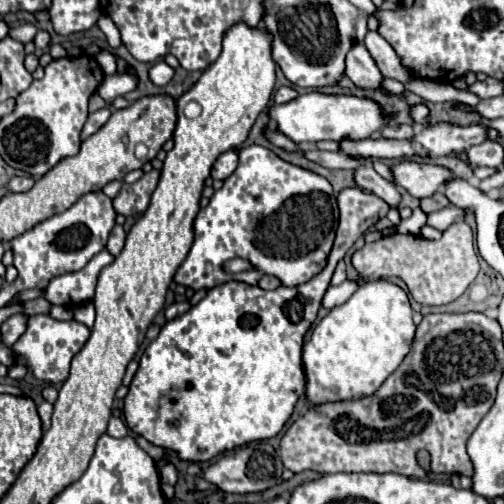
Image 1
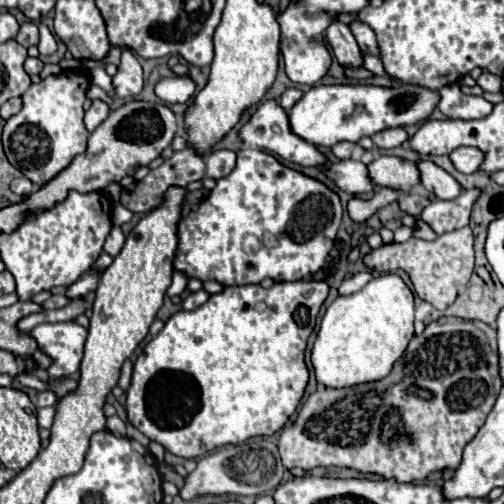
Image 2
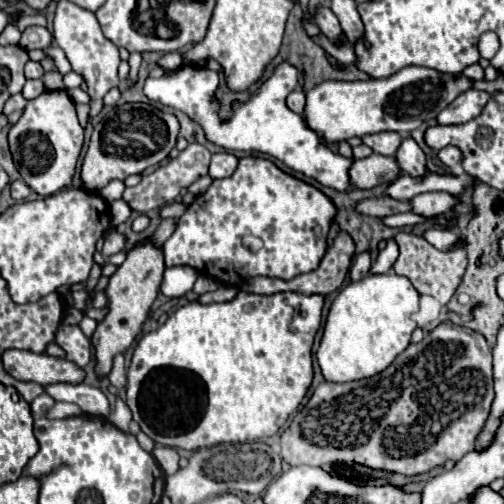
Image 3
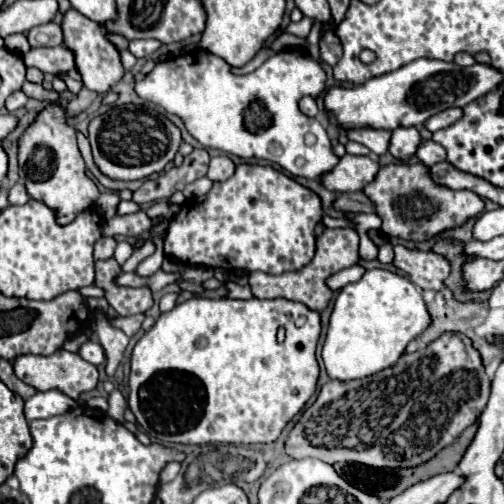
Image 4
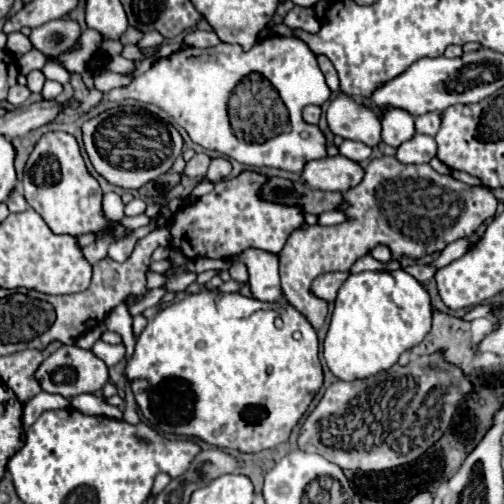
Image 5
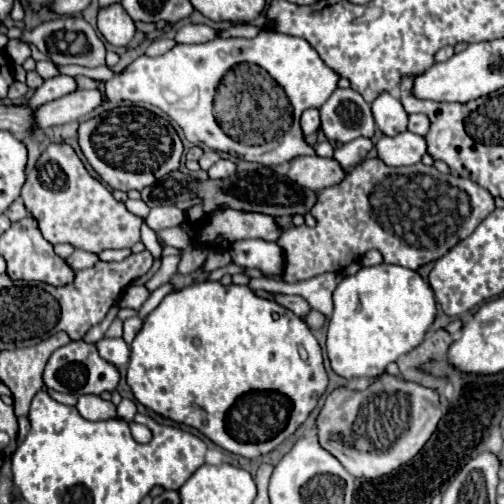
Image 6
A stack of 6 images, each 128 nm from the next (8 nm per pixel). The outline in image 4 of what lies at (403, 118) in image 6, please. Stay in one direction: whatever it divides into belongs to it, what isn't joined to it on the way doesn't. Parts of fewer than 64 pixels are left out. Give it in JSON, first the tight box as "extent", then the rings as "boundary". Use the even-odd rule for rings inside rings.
{"extent":[388,126,420,160],"boundary":[[[398,126],[390,132],[390,146],[388,152],[396,160],[410,160],[416,154],[416,144],[420,144],[420,132],[416,126]]]}

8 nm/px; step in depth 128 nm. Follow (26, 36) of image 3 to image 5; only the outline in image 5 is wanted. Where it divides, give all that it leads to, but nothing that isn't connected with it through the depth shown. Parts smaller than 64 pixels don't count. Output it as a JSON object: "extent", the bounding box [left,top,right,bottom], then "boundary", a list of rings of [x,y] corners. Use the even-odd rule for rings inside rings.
{"extent":[30,18,82,58],"boundary":[[[60,18],[60,20],[50,20],[50,22],[34,28],[30,34],[30,42],[42,54],[46,54],[50,58],[58,58],[64,52],[78,48],[80,34],[82,34],[82,30],[76,20]]]}

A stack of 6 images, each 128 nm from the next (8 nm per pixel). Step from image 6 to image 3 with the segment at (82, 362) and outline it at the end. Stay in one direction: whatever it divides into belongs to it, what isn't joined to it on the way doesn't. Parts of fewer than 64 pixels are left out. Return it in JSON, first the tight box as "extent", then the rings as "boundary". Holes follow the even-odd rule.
{"extent":[2,350,86,388],"boundary":[[[8,350],[4,352],[2,362],[6,372],[16,380],[36,382],[44,388],[58,382],[80,384],[86,378],[86,372],[66,358],[54,358],[28,350]]]}

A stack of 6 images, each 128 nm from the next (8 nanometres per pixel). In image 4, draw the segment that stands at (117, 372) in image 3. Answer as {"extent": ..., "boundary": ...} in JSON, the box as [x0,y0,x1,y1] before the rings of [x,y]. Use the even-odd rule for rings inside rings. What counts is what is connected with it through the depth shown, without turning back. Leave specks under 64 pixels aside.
{"extent":[94,316,128,376],"boundary":[[[104,316],[94,322],[94,332],[98,336],[98,342],[106,350],[106,358],[108,358],[106,372],[108,372],[108,376],[114,376],[116,368],[120,366],[122,352],[128,346],[128,336],[120,328],[114,328],[112,324],[108,324],[108,320]]]}

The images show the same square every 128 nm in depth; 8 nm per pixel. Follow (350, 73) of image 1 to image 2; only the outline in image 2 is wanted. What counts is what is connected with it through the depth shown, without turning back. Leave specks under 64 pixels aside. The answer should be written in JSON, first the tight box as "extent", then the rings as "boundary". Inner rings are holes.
{"extent":[326,20,362,66],"boundary":[[[334,20],[326,28],[326,40],[336,56],[336,60],[344,66],[362,66],[362,54],[360,48],[350,32],[350,28],[338,20]]]}

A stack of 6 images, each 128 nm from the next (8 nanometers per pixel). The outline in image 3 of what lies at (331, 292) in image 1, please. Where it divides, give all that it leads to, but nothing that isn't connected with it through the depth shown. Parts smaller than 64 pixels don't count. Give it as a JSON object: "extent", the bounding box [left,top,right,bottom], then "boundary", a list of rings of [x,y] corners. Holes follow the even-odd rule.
{"extent":[372,240,398,274],"boundary":[[[388,240],[386,248],[378,254],[378,260],[372,264],[372,272],[374,274],[386,274],[392,270],[394,262],[398,258],[398,248],[396,248],[396,242],[394,240]]]}

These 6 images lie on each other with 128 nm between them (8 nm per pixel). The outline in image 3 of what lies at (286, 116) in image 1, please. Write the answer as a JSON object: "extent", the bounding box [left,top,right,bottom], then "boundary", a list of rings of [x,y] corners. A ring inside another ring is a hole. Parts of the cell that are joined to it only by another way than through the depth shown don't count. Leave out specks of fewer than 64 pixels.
{"extent":[306,66,474,142],"boundary":[[[406,66],[396,74],[380,80],[338,82],[328,80],[306,92],[306,124],[324,136],[326,142],[342,142],[352,136],[366,136],[394,130],[408,136],[422,122],[434,120],[442,108],[470,90],[474,80],[464,74],[442,74],[426,66]]]}

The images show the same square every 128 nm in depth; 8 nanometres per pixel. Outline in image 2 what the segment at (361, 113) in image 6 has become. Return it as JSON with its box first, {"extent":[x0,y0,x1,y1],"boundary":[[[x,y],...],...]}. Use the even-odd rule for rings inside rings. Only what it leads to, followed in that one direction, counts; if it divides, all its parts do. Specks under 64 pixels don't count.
{"extent":[372,128,408,150],"boundary":[[[388,128],[384,132],[378,132],[372,136],[372,142],[376,148],[384,148],[384,150],[390,150],[390,148],[396,148],[400,146],[402,142],[408,140],[408,134],[404,128]]]}

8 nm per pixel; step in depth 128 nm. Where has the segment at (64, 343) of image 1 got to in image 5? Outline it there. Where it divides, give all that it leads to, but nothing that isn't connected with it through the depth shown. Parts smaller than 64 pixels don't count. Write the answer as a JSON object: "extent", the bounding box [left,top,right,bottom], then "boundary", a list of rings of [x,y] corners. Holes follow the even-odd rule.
{"extent":[92,340,126,366],"boundary":[[[98,340],[94,346],[92,346],[92,352],[106,362],[106,366],[114,366],[118,362],[124,360],[126,356],[126,346],[124,344],[106,344],[102,340]]]}

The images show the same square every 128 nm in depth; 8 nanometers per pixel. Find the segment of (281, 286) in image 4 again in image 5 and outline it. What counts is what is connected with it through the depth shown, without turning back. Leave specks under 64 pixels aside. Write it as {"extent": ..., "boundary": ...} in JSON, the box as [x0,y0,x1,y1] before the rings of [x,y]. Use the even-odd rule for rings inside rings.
{"extent":[280,156,498,330],"boundary":[[[394,156],[372,158],[370,164],[364,168],[362,182],[342,192],[342,198],[348,204],[348,208],[342,208],[342,212],[348,216],[346,222],[336,226],[302,226],[290,234],[286,246],[280,252],[280,280],[284,296],[300,314],[304,314],[304,318],[314,326],[314,330],[318,330],[324,324],[328,314],[328,304],[310,292],[310,284],[316,276],[334,270],[350,270],[350,266],[360,256],[368,254],[372,248],[380,244],[390,248],[392,260],[402,260],[402,256],[422,258],[426,254],[442,252],[450,242],[472,236],[484,220],[496,214],[498,206],[494,194],[484,186],[472,186],[470,190],[468,184],[454,180],[452,176],[438,174],[430,168],[430,164],[400,164]]]}

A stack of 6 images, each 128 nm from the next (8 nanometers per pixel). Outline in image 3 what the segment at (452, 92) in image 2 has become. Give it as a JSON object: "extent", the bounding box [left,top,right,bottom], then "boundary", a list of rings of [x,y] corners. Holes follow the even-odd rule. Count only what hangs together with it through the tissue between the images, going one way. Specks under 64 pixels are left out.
{"extent":[436,90,490,126],"boundary":[[[468,90],[464,92],[464,96],[458,96],[448,108],[444,108],[436,122],[442,126],[452,126],[452,124],[464,124],[472,118],[476,118],[480,114],[480,108],[484,108],[484,104],[490,100],[488,92],[482,90]]]}

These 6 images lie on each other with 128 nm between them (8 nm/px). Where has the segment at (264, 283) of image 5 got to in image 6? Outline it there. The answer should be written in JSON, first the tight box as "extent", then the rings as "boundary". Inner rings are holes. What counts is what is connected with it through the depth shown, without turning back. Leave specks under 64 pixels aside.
{"extent":[230,240,310,320],"boundary":[[[238,240],[230,246],[230,255],[237,265],[245,268],[260,268],[266,278],[272,279],[282,273],[285,255],[276,242],[266,240]],[[276,294],[276,302],[286,306],[288,310],[292,310],[298,318],[306,320],[306,316],[310,314],[310,304],[302,298],[302,296],[284,296],[284,294]]]}

